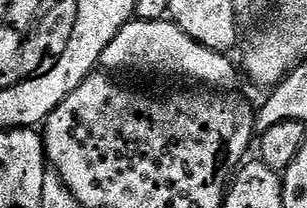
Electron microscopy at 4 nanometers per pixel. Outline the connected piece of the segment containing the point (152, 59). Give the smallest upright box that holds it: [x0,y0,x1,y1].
[100,17,240,89]

